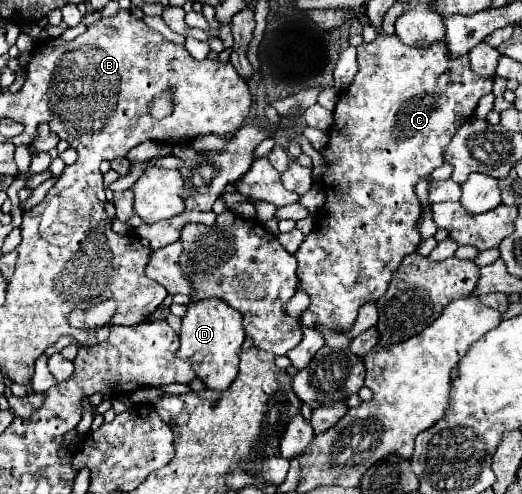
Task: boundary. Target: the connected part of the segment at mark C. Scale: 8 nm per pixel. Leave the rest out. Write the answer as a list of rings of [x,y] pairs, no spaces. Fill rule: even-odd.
[[[383,33],[375,41],[361,43],[357,47],[357,61],[359,61],[359,71],[357,71],[355,79],[353,79],[353,83],[339,95],[339,103],[335,107],[335,125],[329,129],[329,133],[331,133],[329,135],[329,145],[321,153],[325,157],[325,161],[327,161],[327,171],[323,175],[323,187],[325,187],[325,193],[327,193],[327,203],[323,205],[323,209],[317,215],[315,229],[305,237],[299,251],[295,253],[297,263],[299,263],[297,275],[301,279],[303,289],[311,297],[311,305],[303,311],[303,327],[313,329],[315,325],[321,325],[321,327],[331,329],[331,331],[341,331],[343,335],[351,333],[353,323],[357,319],[357,311],[359,311],[359,307],[363,303],[367,303],[371,299],[379,299],[381,295],[385,295],[387,285],[389,285],[389,281],[393,277],[393,271],[399,267],[403,257],[417,251],[417,245],[421,243],[421,233],[417,229],[417,219],[421,215],[421,203],[419,203],[419,199],[415,195],[415,183],[421,177],[431,175],[433,169],[443,165],[443,149],[449,145],[449,141],[455,135],[457,127],[461,123],[465,123],[475,113],[479,99],[485,93],[491,93],[491,89],[493,89],[493,79],[491,77],[483,79],[483,77],[477,77],[477,73],[471,71],[467,55],[465,57],[449,57],[449,49],[447,49],[447,43],[443,39],[437,41],[437,45],[409,47],[409,45],[403,45],[403,41],[397,35],[385,35]]]

